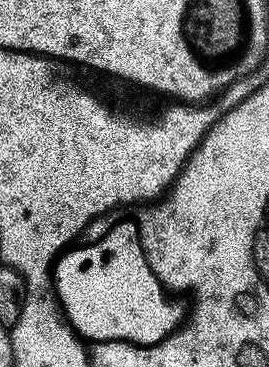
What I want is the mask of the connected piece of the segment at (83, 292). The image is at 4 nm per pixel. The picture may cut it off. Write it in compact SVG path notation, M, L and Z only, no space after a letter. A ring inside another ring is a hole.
M133 220L114 222L99 240L66 250L54 262L53 288L66 321L77 335L91 343L115 341L133 345L158 345L177 331L185 319L185 307L169 299L160 279L151 271L141 243L140 226Z

